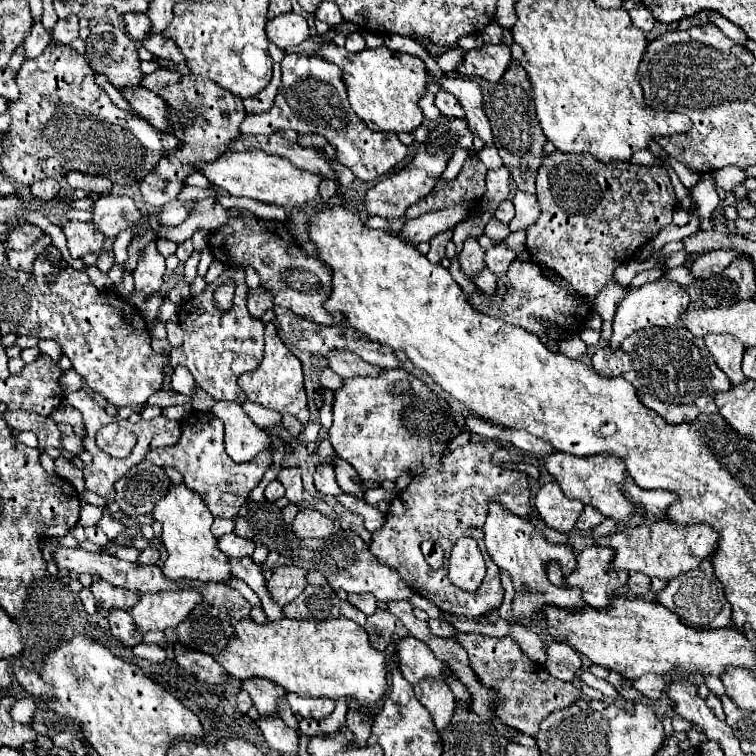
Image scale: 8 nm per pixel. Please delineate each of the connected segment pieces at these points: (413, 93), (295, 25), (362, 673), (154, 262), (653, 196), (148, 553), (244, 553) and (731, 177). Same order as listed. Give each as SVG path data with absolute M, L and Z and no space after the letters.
M334 43L320 45L318 53L334 61L342 73L344 83L348 85L350 105L358 117L364 119L368 129L372 131L414 131L424 119L418 101L426 95L428 87L428 67L422 59L414 55L406 55L400 51L392 51L386 45L378 49L364 49L360 53L348 53L344 47L336 47Z
M294 11L278 15L266 23L268 41L278 45L284 51L298 47L302 41L308 39L308 35L310 35L310 29L306 19Z
M244 617L232 625L236 637L228 637L228 645L216 653L216 661L226 669L228 675L244 679L244 677L260 677L280 685L286 691L294 691L300 697L350 697L356 701L356 707L374 707L386 693L386 657L384 653L372 649L366 631L348 621L348 619L328 619L314 621L306 619L288 619L282 617L278 621L256 623L250 617Z
M150 243L140 253L138 267L134 271L134 291L130 293L127 301L137 309L141 309L146 297L158 293L162 289L162 277L166 273L164 257L156 251L156 245Z
M554 151L550 155L546 155L542 159L542 165L538 167L538 175L536 175L536 195L540 201L540 215L538 219L528 227L528 241L526 247L530 251L530 259L540 265L540 267L548 267L552 271L556 271L564 281L568 281L572 285L572 289L576 289L578 293L584 293L588 297L596 297L596 293L612 279L614 269L628 257L632 257L644 243L650 243L660 229L664 229L666 225L672 223L672 213L676 211L676 195L668 177L668 171L664 167L658 165L648 165L648 167L640 167L640 165L632 165L632 163L622 163L622 161L610 161L610 163L602 163L596 157L592 157L590 153L562 153L562 151Z
M148 547L148 549L144 549L144 551L140 553L140 557L136 559L136 565L156 565L156 563L158 563L158 557L160 557L158 549Z
M234 533L222 535L218 539L218 549L226 553L228 557L250 557L254 553L254 547L256 545L252 545L252 541L244 541L242 537L236 537Z
M726 167L726 169L718 169L712 173L712 179L714 179L714 185L724 189L724 191L732 191L736 183L742 183L744 181L744 171L738 169L738 167Z

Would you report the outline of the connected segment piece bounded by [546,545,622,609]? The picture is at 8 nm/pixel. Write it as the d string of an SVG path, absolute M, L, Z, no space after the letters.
M586 547L576 555L576 569L562 577L562 569L558 563L546 565L546 575L554 585L578 587L582 589L582 599L592 607L608 607L608 595L613 595L616 588L622 585L612 585L612 549L608 547Z

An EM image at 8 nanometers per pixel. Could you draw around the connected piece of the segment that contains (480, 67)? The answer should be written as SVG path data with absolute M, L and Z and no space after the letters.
M484 43L478 49L470 49L464 53L462 63L456 67L456 73L462 77L480 77L496 83L504 69L510 65L512 55L508 45L490 45Z

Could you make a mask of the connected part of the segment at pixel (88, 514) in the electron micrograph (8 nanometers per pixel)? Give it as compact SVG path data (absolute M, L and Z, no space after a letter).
M82 507L82 511L80 511L80 525L82 527L90 527L90 525L96 525L98 523L98 519L102 517L102 507Z

